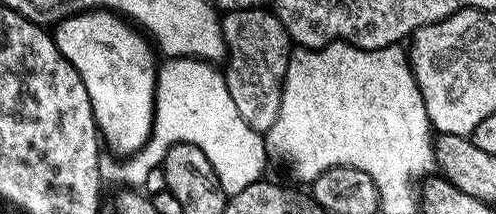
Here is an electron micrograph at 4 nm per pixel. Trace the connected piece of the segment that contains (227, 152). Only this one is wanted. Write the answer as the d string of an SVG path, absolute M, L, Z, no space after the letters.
M170 58L160 63L157 72L157 101L153 107L153 135L147 140L147 144L136 154L126 157L125 162L113 178L125 188L144 187L147 176L152 169L159 169L163 166L167 152L175 144L195 144L195 148L203 148L203 156L211 160L215 168L215 176L219 176L219 184L226 196L235 192L243 192L247 184L255 184L262 181L265 170L265 141L266 139L255 132L243 120L243 116L235 108L231 100L228 86L225 83L224 73L212 62L203 62L200 58Z

